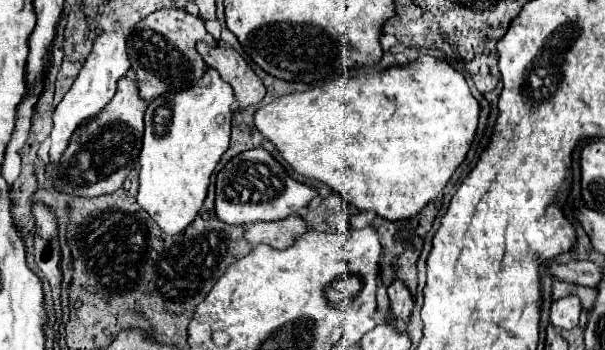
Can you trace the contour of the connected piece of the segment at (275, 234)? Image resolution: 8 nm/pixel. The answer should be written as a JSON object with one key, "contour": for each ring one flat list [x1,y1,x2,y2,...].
{"contour":[[294,214,294,216,278,220,278,222,250,224,250,226,246,226,244,238,248,238,250,246,268,244,276,250,284,250,288,244,292,244,304,232,306,232,306,222]]}

